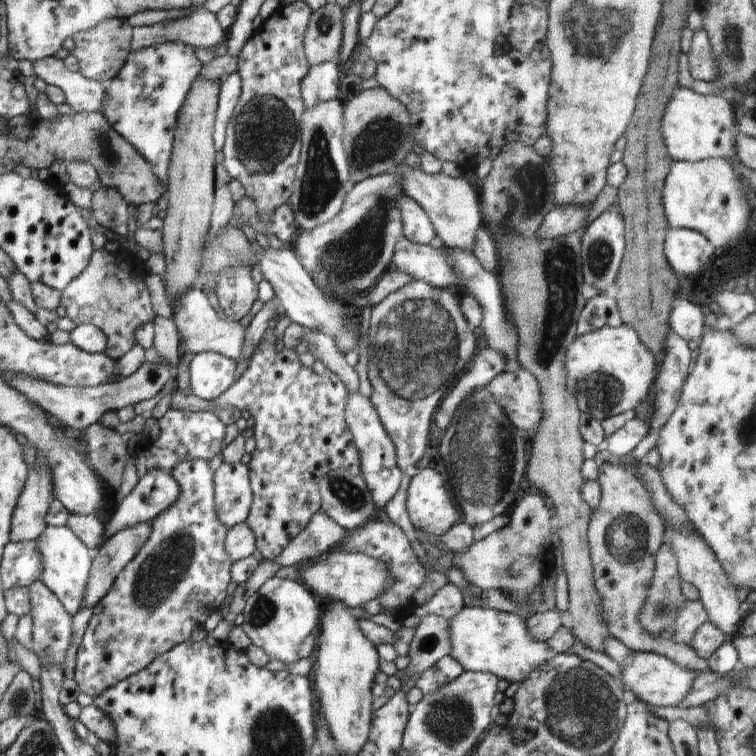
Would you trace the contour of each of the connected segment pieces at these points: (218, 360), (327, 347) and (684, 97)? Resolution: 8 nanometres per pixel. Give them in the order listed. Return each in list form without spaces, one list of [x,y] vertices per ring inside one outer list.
[[[213,351],[196,353],[189,365],[190,389],[200,399],[214,401],[236,380],[237,363]]]
[[[311,331],[303,337],[303,340],[308,344],[308,351],[314,357],[318,357],[326,369],[332,370],[347,388],[350,390],[359,388],[359,377],[356,370],[346,363],[345,356],[329,335]]]
[[[678,86],[672,94],[661,123],[661,134],[668,155],[674,161],[696,163],[716,158],[735,161],[736,138],[741,132],[736,122],[737,110],[721,96],[704,96]]]

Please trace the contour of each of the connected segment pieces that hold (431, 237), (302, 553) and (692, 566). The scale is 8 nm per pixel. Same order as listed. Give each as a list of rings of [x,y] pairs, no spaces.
[[[403,195],[394,204],[402,214],[403,237],[422,245],[435,243],[437,235],[431,219],[425,214],[422,206],[416,203],[416,200]]]
[[[320,510],[310,520],[308,527],[294,538],[274,559],[280,567],[294,566],[304,560],[314,560],[340,549],[343,533],[341,527]]]
[[[665,524],[665,540],[670,544],[674,555],[677,557],[679,565],[679,574],[683,581],[691,583],[699,593],[699,600],[706,610],[709,622],[714,624],[730,641],[740,634],[743,628],[746,616],[740,612],[740,600],[738,592],[727,573],[724,571],[722,564],[718,563],[715,553],[710,546],[699,536],[695,530],[690,529],[670,529]]]

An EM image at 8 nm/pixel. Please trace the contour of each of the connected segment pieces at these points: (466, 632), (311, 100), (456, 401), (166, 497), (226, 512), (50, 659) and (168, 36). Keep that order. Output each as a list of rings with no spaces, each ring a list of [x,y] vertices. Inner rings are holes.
[[[465,607],[450,624],[451,656],[464,668],[464,671],[489,673],[509,684],[524,681],[531,671],[539,668],[553,655],[546,641],[535,640],[528,631],[526,620],[511,613],[504,613],[488,607]]]
[[[324,62],[310,67],[301,83],[301,96],[305,110],[338,97],[342,72],[334,62]]]
[[[489,347],[484,348],[478,354],[472,368],[461,374],[453,390],[443,399],[438,410],[440,420],[435,420],[438,428],[447,428],[454,416],[454,410],[473,392],[486,387],[496,376],[508,370],[515,370],[518,362],[506,361],[498,352]]]
[[[148,466],[148,472],[144,478],[140,478],[138,484],[124,500],[118,501],[114,508],[114,514],[105,526],[105,537],[117,534],[124,528],[135,526],[137,523],[154,521],[162,512],[165,512],[174,502],[178,501],[181,489],[171,473],[159,470],[158,467]]]
[[[242,462],[223,463],[213,472],[215,504],[219,520],[225,528],[245,523],[252,504],[253,491],[249,478],[249,466]]]
[[[40,580],[28,588],[31,601],[29,616],[33,621],[31,650],[38,657],[41,667],[54,664],[62,670],[67,662],[68,650],[73,646],[73,617],[64,609],[56,594]]]
[[[206,8],[164,24],[133,28],[131,49],[142,49],[169,42],[182,42],[198,49],[218,48],[226,40],[226,32],[218,24],[215,14]]]

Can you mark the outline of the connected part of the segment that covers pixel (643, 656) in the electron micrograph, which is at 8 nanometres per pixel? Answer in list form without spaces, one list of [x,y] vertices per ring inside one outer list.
[[[634,653],[624,665],[621,665],[624,691],[630,690],[642,702],[656,707],[678,707],[690,693],[697,672],[680,667],[672,660],[655,653]]]

